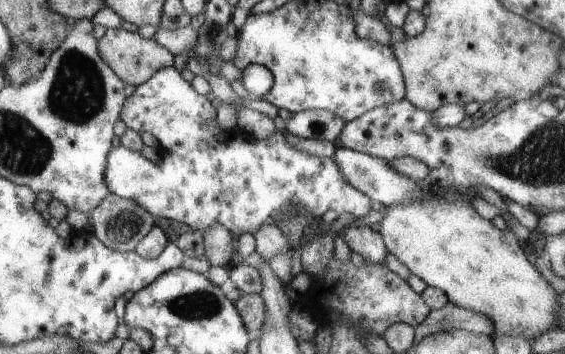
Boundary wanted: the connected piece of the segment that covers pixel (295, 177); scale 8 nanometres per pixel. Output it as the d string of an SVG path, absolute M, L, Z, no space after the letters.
M175 67L159 70L156 74L153 74L147 82L137 86L135 92L133 92L129 98L126 98L120 113L120 119L130 130L135 130L139 133L151 133L159 143L158 150L160 151L161 158L159 162L151 162L147 160L145 156L142 156L141 152L128 150L125 146L121 145L118 148L112 148L106 160L107 188L109 188L112 194L125 198L125 200L131 200L131 202L135 204L139 204L139 207L149 212L154 218L167 218L168 220L179 222L180 224L187 224L187 226L196 231L205 231L207 228L219 224L219 226L225 226L225 228L233 234L241 235L249 232L257 232L261 226L273 225L276 220L281 218L281 214L283 214L283 210L286 208L295 210L295 214L303 214L303 212L305 212L305 214L311 214L311 216L315 216L315 218L321 218L328 210L334 210L338 215L348 212L349 214L354 214L355 217L361 218L372 210L373 205L370 199L359 190L351 187L351 184L349 184L349 182L345 180L344 175L341 174L341 170L339 170L339 166L337 166L337 162L335 162L333 158L314 156L313 154L303 152L303 150L297 150L295 146L291 146L291 142L287 142L285 132L274 130L274 133L268 138L257 140L257 138L248 135L237 125L231 128L231 130L222 130L221 126L219 126L219 122L217 122L216 105L209 102L207 96L201 96L201 94L195 92L192 85L183 78L181 72L176 70Z

